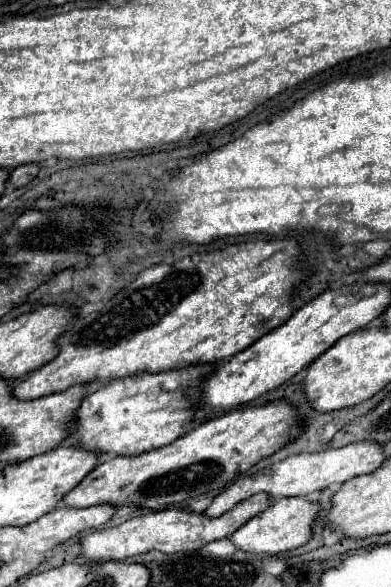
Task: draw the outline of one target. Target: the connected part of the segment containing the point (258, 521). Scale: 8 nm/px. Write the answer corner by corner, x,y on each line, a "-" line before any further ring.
283,497
275,499
269,509
255,515
251,521
247,521
241,529
237,529
229,539
247,553
257,555
277,555
291,549
297,549
305,545
311,539
311,529
321,511
319,503
307,501
303,497

